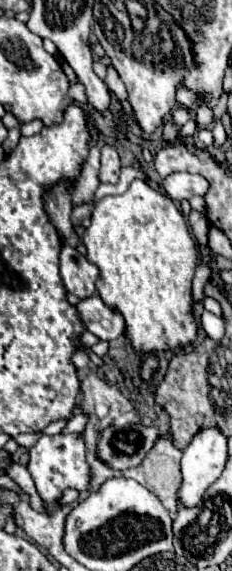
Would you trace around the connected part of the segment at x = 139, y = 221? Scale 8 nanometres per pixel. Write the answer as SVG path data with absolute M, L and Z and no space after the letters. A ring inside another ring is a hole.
M135 179L123 195L109 195L95 203L83 243L87 247L87 259L99 267L99 279L95 283L97 291L107 305L113 305L125 317L127 335L131 337L135 351L157 353L185 347L195 341L197 323L193 323L191 279L199 261L199 249L173 199L147 185L143 179Z

